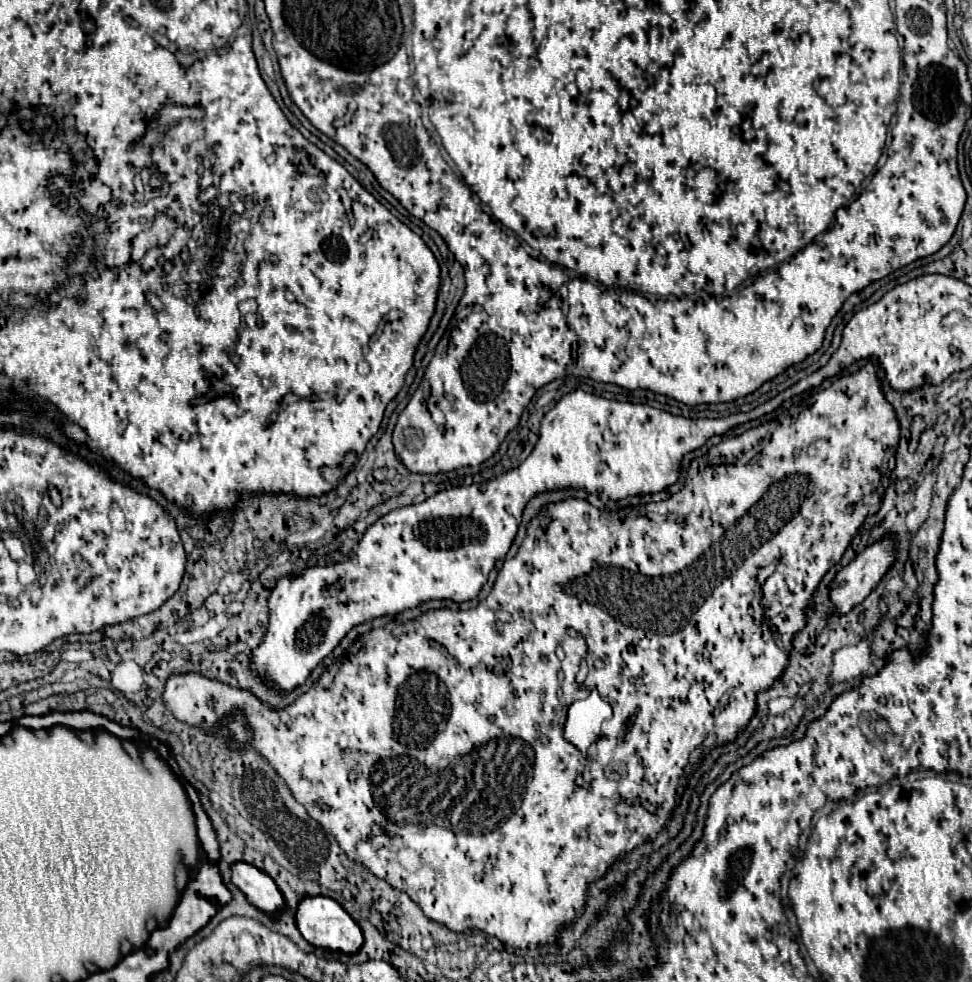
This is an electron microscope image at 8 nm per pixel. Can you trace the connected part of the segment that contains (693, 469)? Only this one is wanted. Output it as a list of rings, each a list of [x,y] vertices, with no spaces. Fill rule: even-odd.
[[[867,362],[855,374],[843,376],[835,380],[827,390],[817,392],[813,404],[809,408],[803,408],[797,416],[785,416],[769,424],[751,428],[731,440],[721,440],[703,458],[697,458],[691,462],[687,470],[685,486],[675,496],[669,496],[663,502],[641,506],[639,508],[641,514],[639,512],[635,514],[633,510],[625,510],[621,512],[621,518],[617,520],[609,512],[601,512],[587,500],[579,500],[579,498],[567,498],[555,504],[547,504],[547,508],[541,512],[545,528],[541,528],[537,536],[533,536],[533,532],[527,532],[519,552],[513,558],[505,560],[503,568],[497,574],[491,594],[483,602],[479,602],[479,606],[475,606],[473,610],[449,610],[449,608],[427,610],[421,614],[421,622],[419,618],[407,620],[403,624],[389,622],[387,626],[375,628],[359,636],[349,646],[349,650],[339,660],[335,660],[301,698],[297,698],[291,706],[283,710],[269,708],[269,704],[257,700],[257,696],[253,696],[251,692],[245,692],[243,688],[229,688],[227,684],[221,684],[219,680],[209,680],[207,676],[201,676],[195,672],[173,674],[167,680],[163,692],[165,704],[177,716],[177,720],[187,722],[191,726],[203,726],[203,728],[219,726],[221,720],[231,712],[231,708],[245,708],[247,720],[253,728],[253,742],[251,742],[253,748],[269,760],[269,764],[277,770],[277,774],[291,788],[295,800],[305,806],[309,816],[335,836],[341,850],[351,860],[363,864],[377,878],[387,880],[393,888],[407,892],[421,906],[425,916],[429,916],[435,924],[441,924],[453,932],[479,930],[479,926],[483,924],[481,914],[489,912],[489,928],[481,928],[481,930],[495,936],[507,946],[533,950],[537,946],[555,944],[557,934],[569,928],[569,924],[583,914],[587,906],[587,888],[593,882],[601,880],[619,858],[627,856],[637,846],[655,840],[659,832],[667,826],[687,786],[691,752],[697,750],[709,736],[717,738],[717,746],[735,742],[735,738],[747,728],[747,724],[751,722],[757,710],[757,694],[761,690],[769,690],[775,684],[775,680],[779,680],[785,674],[789,666],[789,656],[785,654],[787,650],[793,648],[795,634],[807,626],[807,610],[813,608],[813,594],[817,592],[819,582],[843,558],[845,550],[849,548],[851,540],[863,526],[865,518],[869,514],[879,512],[883,504],[883,496],[885,496],[885,490],[889,488],[891,472],[895,470],[895,456],[897,456],[899,440],[901,440],[901,428],[899,428],[897,412],[889,408],[889,402],[885,400],[885,394],[881,392],[877,370],[871,362]],[[711,488],[719,488],[719,524],[713,522],[715,518],[707,518],[707,510],[701,510],[703,508],[701,498],[707,498]],[[709,550],[711,550],[713,564],[697,562],[697,560],[707,560],[703,552],[709,552]],[[775,556],[781,556],[781,562],[775,574],[765,580],[761,590],[763,590],[765,618],[775,630],[781,632],[783,647],[777,646],[774,639],[767,642],[763,640],[761,630],[753,618],[753,608],[751,608],[751,598],[755,590],[755,574],[757,574],[753,570],[757,570],[757,566],[761,570],[763,566],[767,566],[761,562],[767,562],[767,560],[773,562]],[[657,576],[659,576],[659,588],[655,584]],[[557,648],[563,648],[565,652],[563,660],[559,660]],[[587,656],[601,658],[605,664],[605,668],[601,670],[591,668],[593,672],[591,688],[597,688],[601,698],[611,704],[613,716],[609,718],[609,726],[603,726],[601,738],[589,748],[587,756],[583,756],[573,744],[569,744],[563,738],[563,724],[565,724],[565,714],[567,714],[569,704],[581,698],[585,692],[589,692],[589,688],[583,688],[579,692],[575,686],[575,674],[579,670],[579,662],[585,660]],[[435,680],[445,686],[447,696],[443,696],[443,688],[435,688]],[[209,698],[213,700],[213,710],[211,710]],[[509,700],[517,706],[517,712],[513,716],[507,716],[503,710],[503,706]],[[671,740],[677,744],[677,750],[671,748]],[[489,860],[495,860],[495,866],[489,872],[485,872],[485,866]]]

